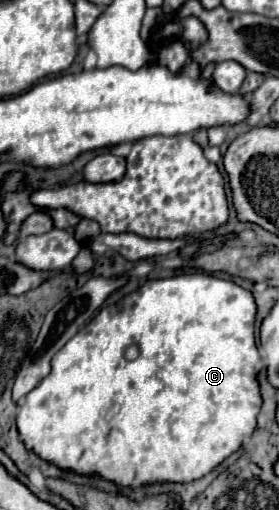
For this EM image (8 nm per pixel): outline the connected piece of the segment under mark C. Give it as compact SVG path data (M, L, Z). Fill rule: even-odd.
M181 274L161 280L149 280L137 292L131 292L123 298L121 306L107 306L99 312L99 316L81 332L77 332L51 360L51 372L41 380L41 384L25 396L25 402L19 406L17 428L21 438L29 450L39 454L43 460L65 468L75 470L79 474L101 474L103 478L123 484L123 486L141 486L149 482L193 482L209 474L215 466L219 466L225 458L237 452L243 444L245 434L251 436L257 426L257 414L263 404L257 368L261 362L259 350L255 346L255 314L257 304L249 290L237 286L235 282L221 280L209 274ZM129 346L137 346L139 356L135 360L125 358L125 350Z

